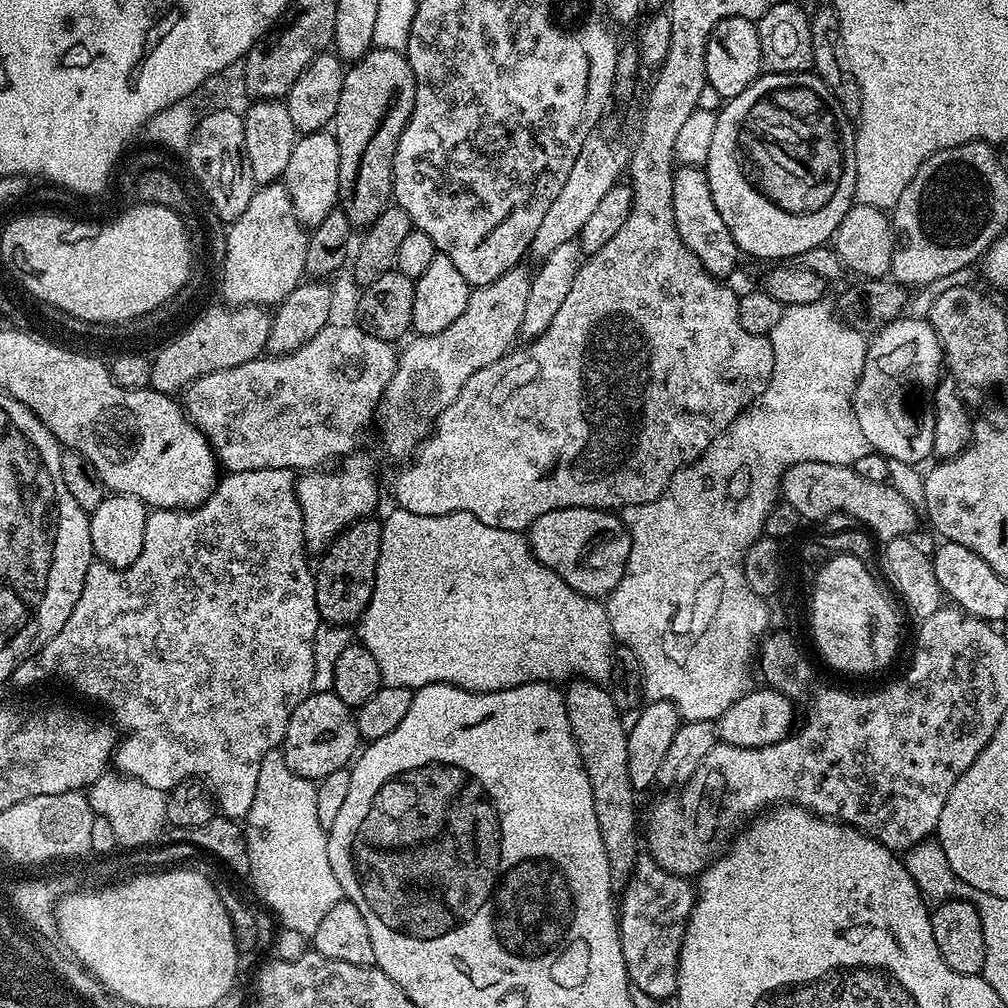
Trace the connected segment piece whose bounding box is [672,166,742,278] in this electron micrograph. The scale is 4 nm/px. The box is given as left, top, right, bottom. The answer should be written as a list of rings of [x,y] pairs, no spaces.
[[[680,166],[673,171],[674,178],[674,226],[678,226],[678,234],[682,242],[706,266],[711,276],[728,278],[742,259],[740,247],[734,242],[730,230],[726,230],[726,222],[722,222],[722,214],[718,214],[718,206],[714,206],[714,194],[710,194],[708,173],[700,166]]]

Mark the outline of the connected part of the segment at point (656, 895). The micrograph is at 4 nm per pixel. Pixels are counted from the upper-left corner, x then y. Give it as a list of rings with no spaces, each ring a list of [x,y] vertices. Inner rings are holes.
[[[647,854],[637,855],[623,888],[624,893],[618,896],[618,923],[631,987],[652,1000],[671,1001],[676,995],[676,968],[680,965],[684,925],[696,904],[697,889],[691,879],[662,870]]]

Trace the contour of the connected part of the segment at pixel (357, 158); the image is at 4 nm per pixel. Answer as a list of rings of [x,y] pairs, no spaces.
[[[373,46],[360,60],[345,71],[342,94],[338,98],[338,110],[334,121],[334,135],[338,142],[340,159],[339,207],[348,215],[354,226],[372,224],[384,208],[389,207],[392,195],[392,171],[398,138],[410,122],[410,114],[416,105],[416,75],[404,52],[395,52]]]

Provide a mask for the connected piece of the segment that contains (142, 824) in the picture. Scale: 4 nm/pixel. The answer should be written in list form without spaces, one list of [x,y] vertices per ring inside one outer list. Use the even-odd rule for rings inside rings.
[[[107,772],[98,777],[86,792],[93,812],[106,818],[114,829],[117,843],[121,847],[136,848],[153,841],[167,827],[167,793],[157,788],[146,786],[137,779],[116,772]]]

